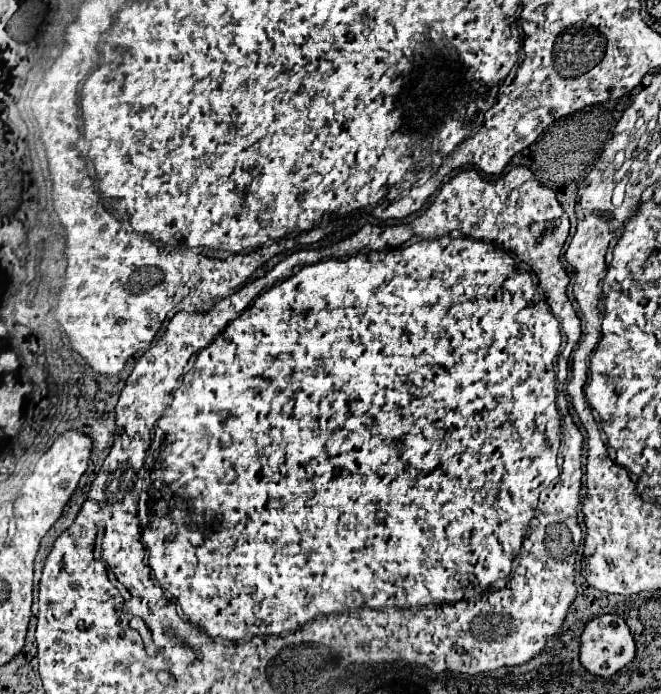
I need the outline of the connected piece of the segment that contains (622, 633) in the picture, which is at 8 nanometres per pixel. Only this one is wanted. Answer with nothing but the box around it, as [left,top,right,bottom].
[580,614,636,678]

